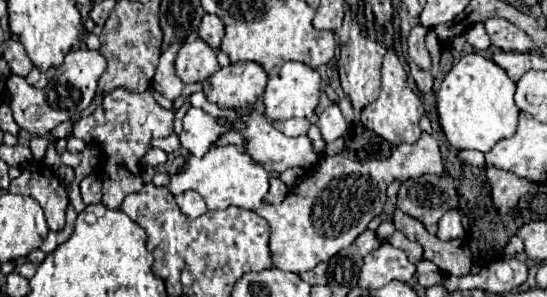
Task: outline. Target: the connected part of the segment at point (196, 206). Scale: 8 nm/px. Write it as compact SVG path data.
M185 191L185 193L181 193L181 195L177 197L177 205L179 205L179 209L181 209L185 215L189 215L189 217L199 217L208 211L205 201L201 199L201 195L195 193L195 191Z

